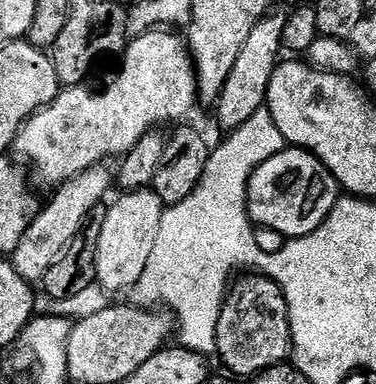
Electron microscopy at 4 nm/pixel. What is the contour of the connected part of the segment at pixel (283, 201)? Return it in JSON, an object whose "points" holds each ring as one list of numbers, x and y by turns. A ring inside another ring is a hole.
{"points":[[301,149,285,150,275,150,268,161,264,161,264,165,251,170,250,181,244,187,244,207,257,226,276,229,276,233,284,233,287,240,293,241,302,235,310,235,326,220,334,203,340,198,340,188,329,169,315,155]]}

